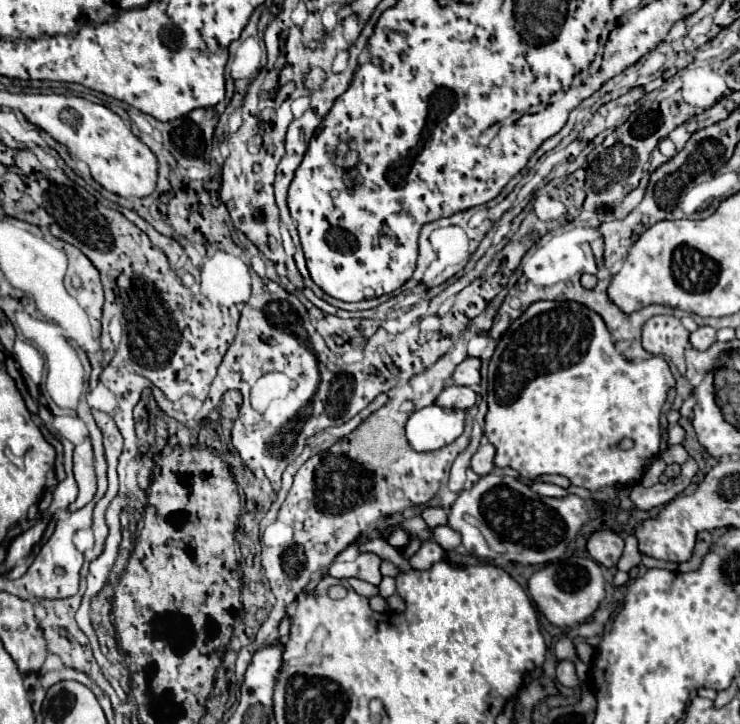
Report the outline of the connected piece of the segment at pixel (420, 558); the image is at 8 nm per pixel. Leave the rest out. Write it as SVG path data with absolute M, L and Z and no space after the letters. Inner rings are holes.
M427 539L421 543L421 549L409 559L409 563L413 569L429 569L433 563L441 561L443 555L445 555L445 551L435 541Z

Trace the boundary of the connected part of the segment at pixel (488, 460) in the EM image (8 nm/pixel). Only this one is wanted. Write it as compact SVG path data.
M483 443L479 447L479 451L473 455L471 459L471 469L477 473L477 475L487 475L495 469L493 465L493 457L495 457L495 447L491 443Z

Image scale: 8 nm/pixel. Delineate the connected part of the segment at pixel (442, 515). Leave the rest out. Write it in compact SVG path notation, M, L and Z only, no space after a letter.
M427 507L427 509L421 513L421 517L423 517L423 521L427 523L429 529L447 523L447 513L445 513L441 507Z

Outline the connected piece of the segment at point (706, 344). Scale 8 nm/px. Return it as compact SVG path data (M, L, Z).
M699 327L697 331L691 333L691 345L699 351L705 351L711 347L711 343L715 343L715 329L713 327Z

